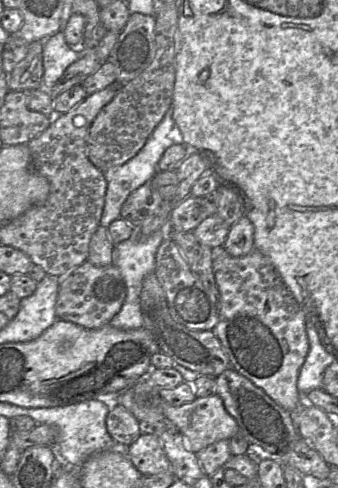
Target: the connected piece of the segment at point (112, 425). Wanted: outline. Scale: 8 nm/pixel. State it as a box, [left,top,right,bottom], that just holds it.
[105,404,144,445]

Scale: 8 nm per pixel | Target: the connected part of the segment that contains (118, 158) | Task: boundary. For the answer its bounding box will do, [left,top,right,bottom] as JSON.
[86,3,178,173]

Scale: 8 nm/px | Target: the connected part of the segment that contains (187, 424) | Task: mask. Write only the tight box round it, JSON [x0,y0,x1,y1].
[160,393,239,454]

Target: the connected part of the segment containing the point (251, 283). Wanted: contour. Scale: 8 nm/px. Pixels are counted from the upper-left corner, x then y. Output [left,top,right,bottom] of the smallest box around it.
[212,247,309,412]

